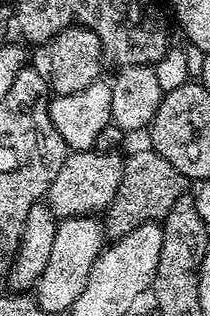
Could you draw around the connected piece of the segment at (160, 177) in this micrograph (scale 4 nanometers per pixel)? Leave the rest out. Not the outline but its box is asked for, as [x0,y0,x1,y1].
[103,149,187,240]

